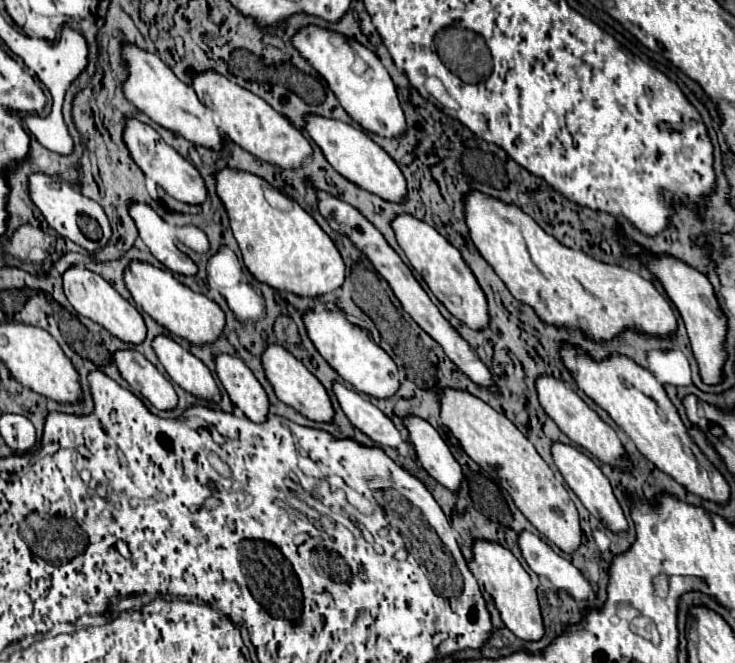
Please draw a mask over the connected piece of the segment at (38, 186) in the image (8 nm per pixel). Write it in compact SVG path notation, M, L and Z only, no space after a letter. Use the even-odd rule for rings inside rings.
M31 173L31 175L29 175L29 197L31 197L33 205L43 213L45 221L47 221L61 237L71 239L73 243L81 245L81 247L87 249L89 253L95 251L95 249L99 249L99 247L103 247L103 245L109 241L109 237L111 237L111 227L109 227L109 221L107 221L105 211L101 209L99 203L95 203L93 199L81 195L75 187L71 187L71 185L67 185L67 183L63 183L63 181L57 181L57 179L53 179L53 177L45 175L45 173ZM77 213L87 213L89 217L93 217L93 219L101 225L103 237L101 237L99 241L91 241L91 239L83 237L83 233L81 233L79 227L77 227Z

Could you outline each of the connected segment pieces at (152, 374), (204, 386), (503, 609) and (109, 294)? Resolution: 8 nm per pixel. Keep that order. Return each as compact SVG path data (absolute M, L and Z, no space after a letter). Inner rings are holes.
M119 349L113 353L113 363L117 365L121 377L133 387L133 391L143 395L157 409L165 411L177 405L177 395L169 379L165 379L139 351Z
M157 335L151 341L151 347L157 353L167 375L185 391L201 399L213 399L213 401L221 399L211 371L193 353L183 349L167 335Z
M477 539L477 541L473 541L473 559L477 563L479 575L483 577L485 591L493 597L495 607L499 609L505 627L511 629L517 637L521 637L525 641L541 639L543 637L543 619L541 619L537 593L531 583L529 573L521 567L521 563L515 559L515 555L509 549L505 549L503 545Z
M71 265L63 273L63 291L65 291L69 303L73 305L73 309L79 315L99 323L101 327L105 327L111 335L119 337L121 341L137 345L137 343L141 343L145 339L147 329L145 329L141 313L131 303L127 303L101 275L93 273L91 269L87 269L83 265Z

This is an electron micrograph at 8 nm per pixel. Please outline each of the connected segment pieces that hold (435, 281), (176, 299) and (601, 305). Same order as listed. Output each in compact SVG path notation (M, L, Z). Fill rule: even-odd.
M397 215L391 221L391 227L395 231L395 239L399 247L405 251L409 263L413 269L423 277L423 281L429 285L433 295L447 307L451 315L455 315L459 321L467 323L471 329L483 329L489 321L487 313L487 301L485 293L477 285L477 279L473 277L471 269L465 265L461 253L431 225L425 221L413 217L413 215Z
M133 259L129 263L129 267L125 269L125 285L131 293L131 297L135 299L135 303L147 313L151 315L159 325L163 325L165 329L169 329L173 335L183 337L187 341L191 341L193 345L205 345L215 341L221 335L221 329L225 325L225 313L221 311L221 307L211 301L209 297L205 297L203 293L195 293L189 287L185 287L183 283L179 283L171 271L163 271L153 267L151 263L143 263Z
M471 189L463 195L463 205L465 223L477 251L495 269L511 295L531 305L543 321L577 327L601 341L613 339L625 327L663 337L675 331L677 321L667 299L641 275L565 247L517 205L503 203L487 193Z

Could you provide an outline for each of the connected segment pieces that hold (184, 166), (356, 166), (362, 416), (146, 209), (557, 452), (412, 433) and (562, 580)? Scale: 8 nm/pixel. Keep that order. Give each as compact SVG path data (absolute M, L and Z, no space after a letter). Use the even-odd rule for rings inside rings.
M135 117L125 119L123 141L125 141L127 149L129 149L131 159L143 171L147 191L148 193L151 192L153 199L156 200L156 185L163 187L171 197L175 197L175 199L179 199L183 203L195 205L195 203L203 203L207 199L205 183L203 183L199 171L191 163L187 163L173 147L169 147L153 127L149 127L147 123L141 123Z
M313 113L305 115L305 129L307 129L309 137L321 147L325 159L331 163L331 167L339 175L347 177L349 181L353 181L361 189L377 193L383 199L389 199L389 201L403 201L405 199L407 187L405 187L405 179L403 179L397 163L367 133L363 133L343 121L327 119L327 117L313 115Z
M333 381L333 393L335 393L343 413L347 415L347 419L359 431L363 431L371 441L379 443L381 447L389 445L395 449L403 443L399 431L389 421L389 417L385 417L385 413L381 413L371 401L363 399L357 391L347 389L339 381Z
M129 203L129 215L135 221L139 239L167 269L183 275L197 273L197 265L175 247L177 227L165 223L147 203Z
M555 441L551 445L551 455L553 455L555 467L559 469L559 473L567 481L567 485L573 489L573 493L581 499L581 503L585 505L585 509L593 517L597 517L607 529L611 529L615 533L627 531L627 519L623 515L623 509L619 507L619 503L617 503L615 495L613 495L613 489L609 485L607 477L601 473L601 469L587 455L583 455L579 449L575 449L573 445L565 445L565 443L559 443L559 441Z
M415 415L403 417L403 425L409 431L409 441L417 453L421 467L441 485L457 491L461 485L461 467L453 459L441 435L425 419Z
M521 531L517 543L531 571L547 577L557 589L565 589L573 599L587 601L591 587L583 579L581 571L573 567L567 559L557 555L547 543L543 543L541 537L529 531Z

